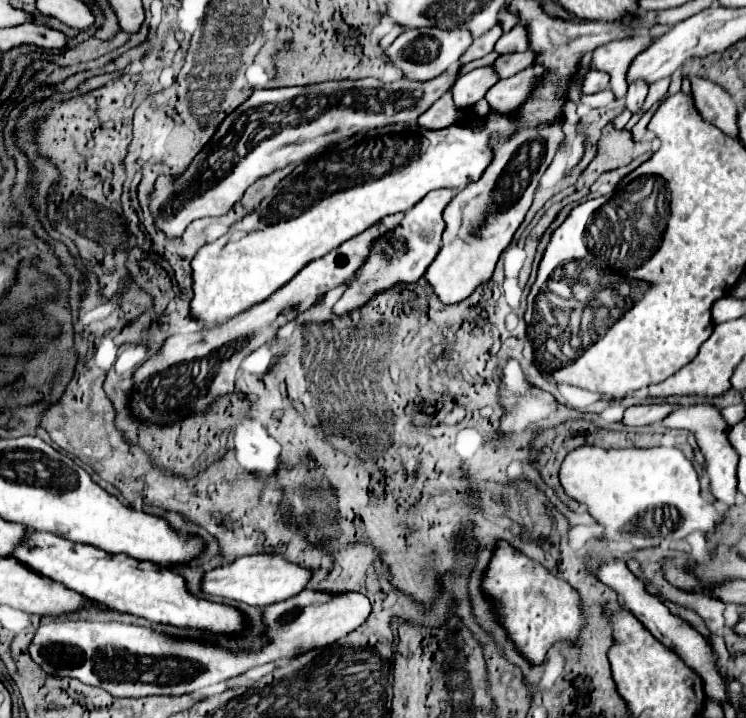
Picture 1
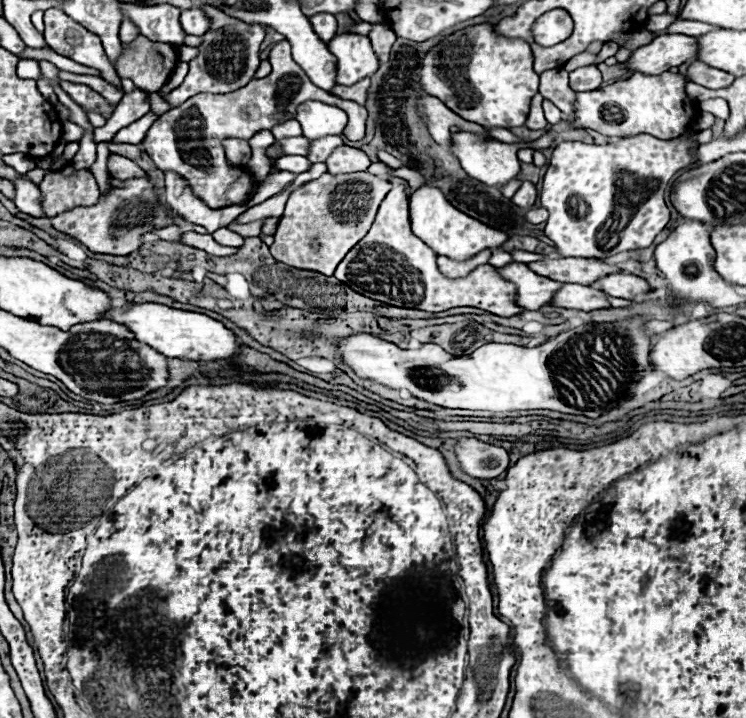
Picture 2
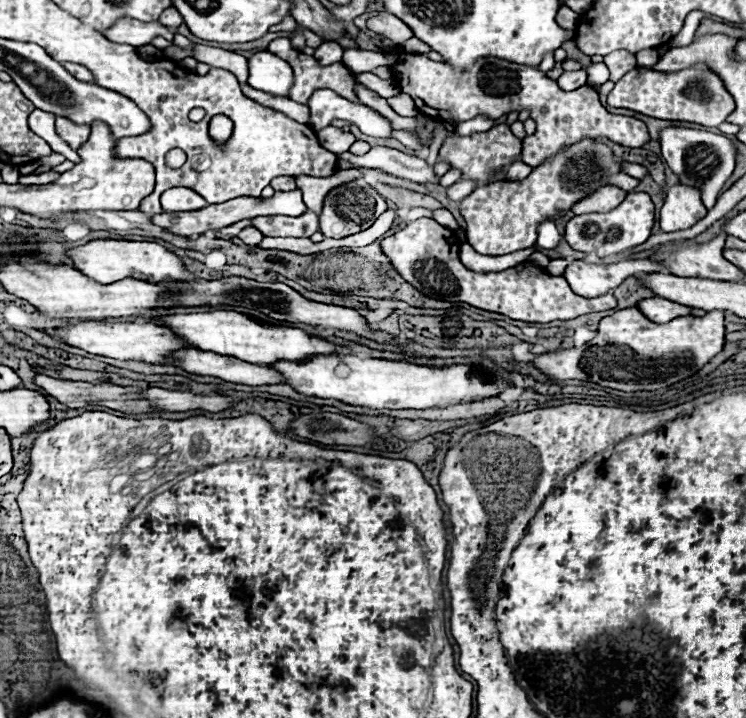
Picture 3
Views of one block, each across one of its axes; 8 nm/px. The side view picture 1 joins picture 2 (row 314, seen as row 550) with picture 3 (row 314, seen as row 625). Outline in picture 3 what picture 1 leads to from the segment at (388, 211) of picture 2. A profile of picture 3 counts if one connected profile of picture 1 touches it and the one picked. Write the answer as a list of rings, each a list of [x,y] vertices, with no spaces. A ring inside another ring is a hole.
[[[418,218],[404,228],[396,230],[392,236],[380,240],[382,252],[390,258],[394,270],[424,296],[446,302],[468,302],[476,308],[498,312],[522,322],[552,322],[552,320],[572,320],[590,312],[602,312],[616,308],[616,298],[612,294],[582,298],[574,294],[564,280],[564,276],[550,276],[546,270],[522,262],[504,272],[472,272],[464,268],[458,260],[460,240],[454,238],[454,232],[444,228],[432,218]]]

